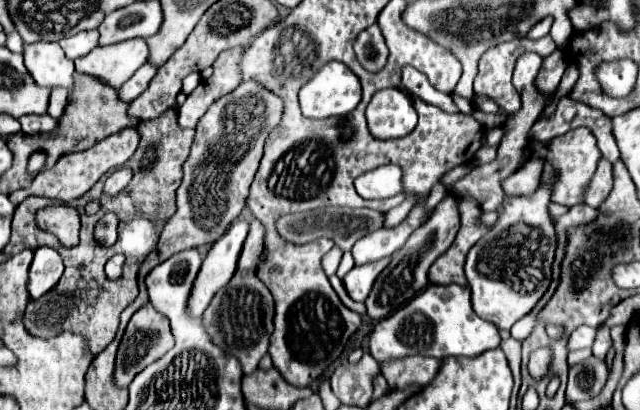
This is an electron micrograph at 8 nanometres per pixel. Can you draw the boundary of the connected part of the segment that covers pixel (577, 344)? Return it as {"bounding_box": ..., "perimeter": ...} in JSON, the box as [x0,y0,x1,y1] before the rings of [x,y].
{"bounding_box":[567,325,597,351],"perimeter":[[[587,325],[575,329],[575,331],[571,333],[571,337],[569,337],[569,343],[567,343],[569,351],[589,349],[589,347],[593,345],[593,341],[595,341],[595,333],[597,333],[597,329],[595,329],[595,327],[587,327]]]}

